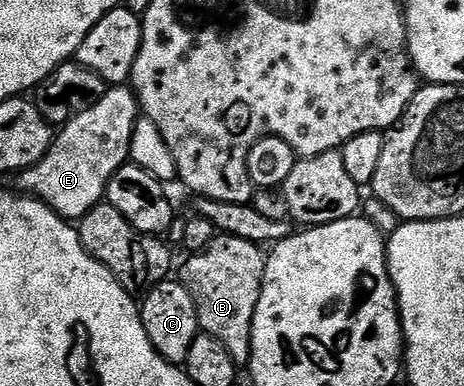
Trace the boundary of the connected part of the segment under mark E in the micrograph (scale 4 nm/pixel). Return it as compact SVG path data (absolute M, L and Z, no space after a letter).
M126 84L110 86L104 97L96 100L96 104L78 111L65 126L55 133L48 152L37 166L30 166L17 175L17 189L23 194L29 194L31 198L38 198L44 204L48 204L62 218L81 220L93 206L99 205L105 199L110 177L121 166L130 162L132 128L138 117L140 117L140 107L138 97L134 95L133 89Z

